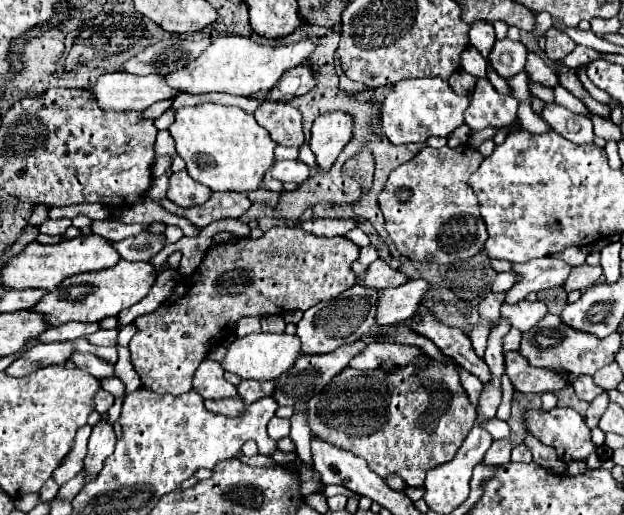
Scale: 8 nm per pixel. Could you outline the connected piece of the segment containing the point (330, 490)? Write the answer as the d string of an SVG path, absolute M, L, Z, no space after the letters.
M327 485L325 487L324 490L324 495L326 498L329 498L331 496L335 496L335 495L344 495L347 498L351 498L351 497L358 497L359 499L362 497L361 495L345 488L344 486L339 486L339 485Z

